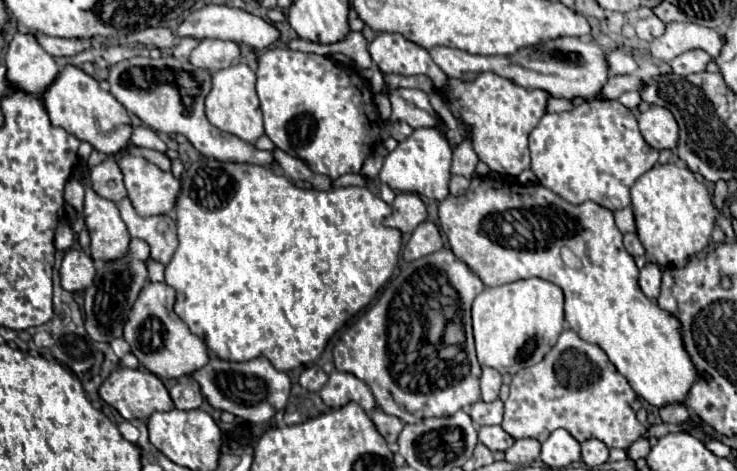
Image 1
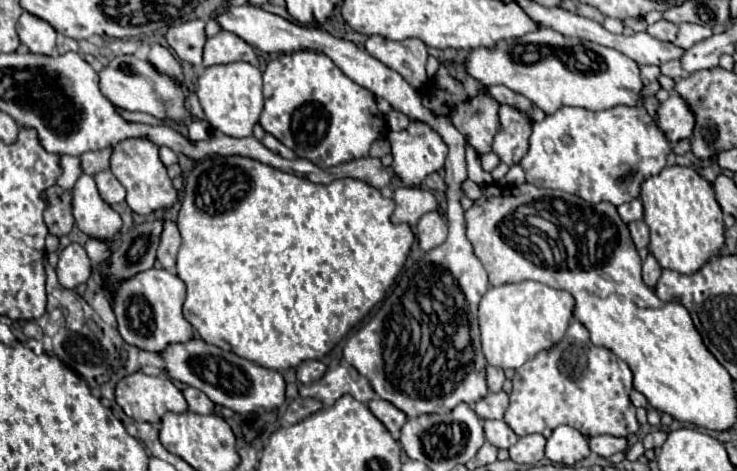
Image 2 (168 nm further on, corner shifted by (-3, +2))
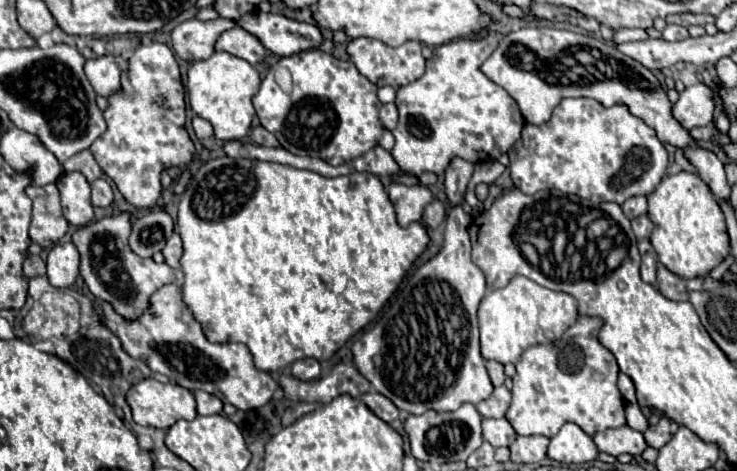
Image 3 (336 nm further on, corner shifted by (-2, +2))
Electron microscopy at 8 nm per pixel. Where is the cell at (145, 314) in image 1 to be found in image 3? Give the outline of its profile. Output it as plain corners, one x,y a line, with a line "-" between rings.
119,212
115,216
105,216
87,226
81,226
71,236
71,242
81,254
79,274
95,298
107,300
125,318
137,318
145,306
149,306
149,294
157,288
175,282
173,268
167,264
157,264
151,258
139,258
127,244
131,234
131,214

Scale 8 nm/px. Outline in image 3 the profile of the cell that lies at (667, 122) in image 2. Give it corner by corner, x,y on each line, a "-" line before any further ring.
703,82
685,88
673,106
673,116
687,130
709,124
713,120
713,112
715,112
715,92

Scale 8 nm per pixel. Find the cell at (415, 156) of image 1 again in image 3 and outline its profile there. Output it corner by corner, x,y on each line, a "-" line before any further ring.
489,30
475,38
459,38
441,44
433,48
433,56
427,60
425,74
419,80
397,90
395,106
399,110
399,124
393,130
395,146
391,150
391,156
405,172
411,172
415,176
419,176
421,172
433,172
441,176
449,162
457,156
469,162
497,160
513,146
513,142
517,142
525,126
521,110
517,110
517,102
513,102
513,98
501,86
497,86
481,72
481,64
493,54
501,38
501,32

